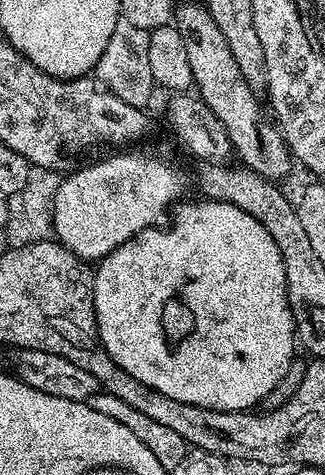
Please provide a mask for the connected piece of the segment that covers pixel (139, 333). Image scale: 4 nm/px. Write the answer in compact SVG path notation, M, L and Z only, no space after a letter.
M198 200L199 202L180 201L174 207L175 226L168 230L152 228L137 232L125 244L121 244L113 252L109 252L104 258L98 259L95 271L95 315L97 316L97 328L99 339L113 356L113 360L129 376L141 380L149 388L161 392L161 396L170 396L173 400L181 400L181 404L197 404L201 408L213 408L214 410L241 410L250 411L262 403L265 396L289 372L292 362L296 361L297 335L295 321L289 308L287 299L287 281L285 280L285 264L281 260L281 252L277 244L273 244L273 236L249 216L249 212L241 212L228 202L213 202L210 200Z

